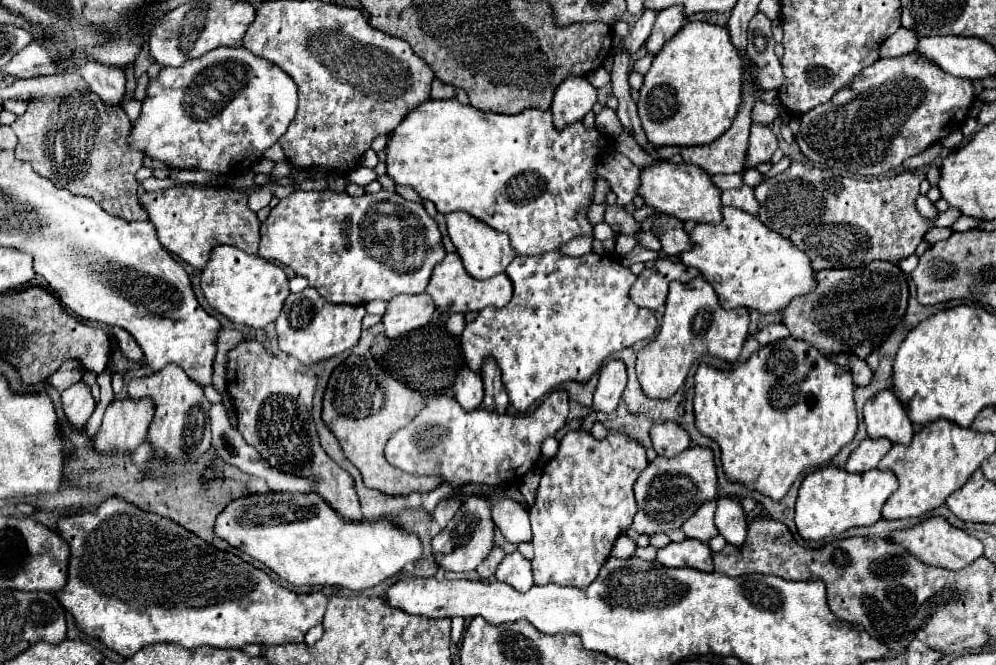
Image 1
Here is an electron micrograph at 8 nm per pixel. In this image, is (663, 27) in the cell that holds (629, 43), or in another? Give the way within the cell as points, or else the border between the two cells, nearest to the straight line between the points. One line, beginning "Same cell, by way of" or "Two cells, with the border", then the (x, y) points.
Two cells, with the border (645, 46), (645, 43), (647, 43), (648, 38), (650, 37), (652, 26), (656, 21), (659, 11)

